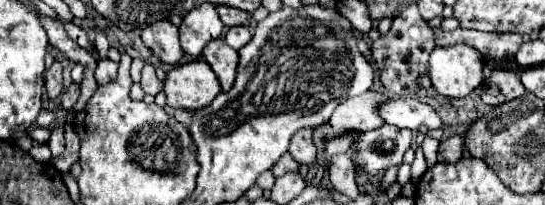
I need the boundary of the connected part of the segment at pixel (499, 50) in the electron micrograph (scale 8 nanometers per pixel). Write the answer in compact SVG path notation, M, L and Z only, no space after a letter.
M441 27L435 29L437 43L443 47L447 45L457 45L457 43L467 43L473 45L475 49L481 49L485 57L491 59L507 59L513 57L519 47L521 47L521 35L517 33L503 33L503 35L493 35L493 33L483 33L483 31L469 31L469 29L455 29L455 31L443 31Z

